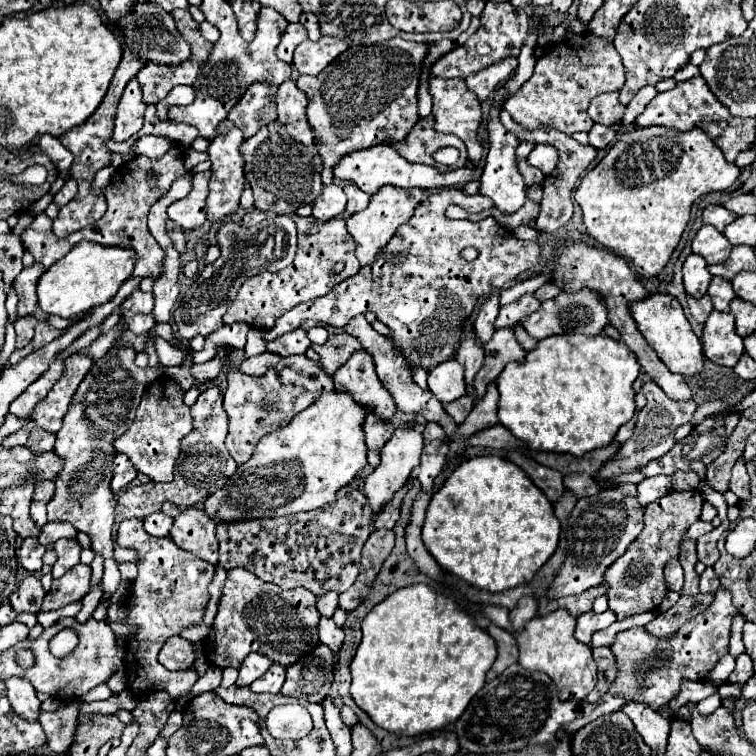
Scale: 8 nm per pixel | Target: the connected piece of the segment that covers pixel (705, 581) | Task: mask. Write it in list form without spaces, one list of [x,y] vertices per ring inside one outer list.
[[[707,568],[703,574],[701,574],[701,580],[699,580],[699,592],[715,592],[719,588],[719,580],[717,580],[717,574],[713,568]]]

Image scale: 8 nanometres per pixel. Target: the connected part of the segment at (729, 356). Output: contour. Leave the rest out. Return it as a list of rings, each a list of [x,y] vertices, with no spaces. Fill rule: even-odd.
[[[713,310],[703,328],[703,354],[715,364],[733,368],[743,356],[743,338],[735,332],[731,314]]]

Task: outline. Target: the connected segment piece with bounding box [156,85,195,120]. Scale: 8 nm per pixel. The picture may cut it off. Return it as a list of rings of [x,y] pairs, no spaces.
[[[179,85],[173,88],[161,102],[156,105],[157,116],[167,119],[167,112],[171,106],[187,106],[195,99],[195,88],[193,86]]]

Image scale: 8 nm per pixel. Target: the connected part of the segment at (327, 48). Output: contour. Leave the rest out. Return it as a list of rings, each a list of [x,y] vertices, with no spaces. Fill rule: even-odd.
[[[323,36],[317,42],[305,40],[295,48],[293,66],[299,70],[299,74],[317,76],[327,64],[331,64],[347,48],[349,44],[345,40],[339,40],[333,36]]]

